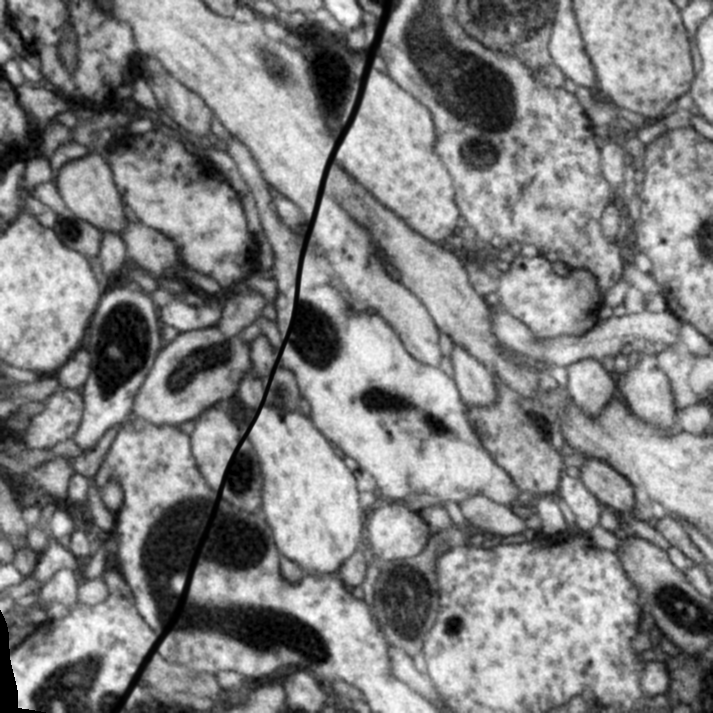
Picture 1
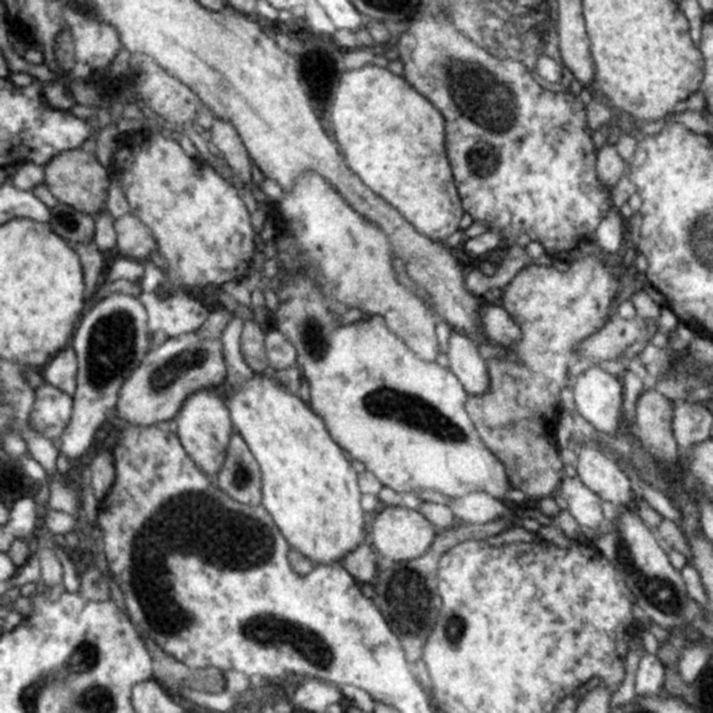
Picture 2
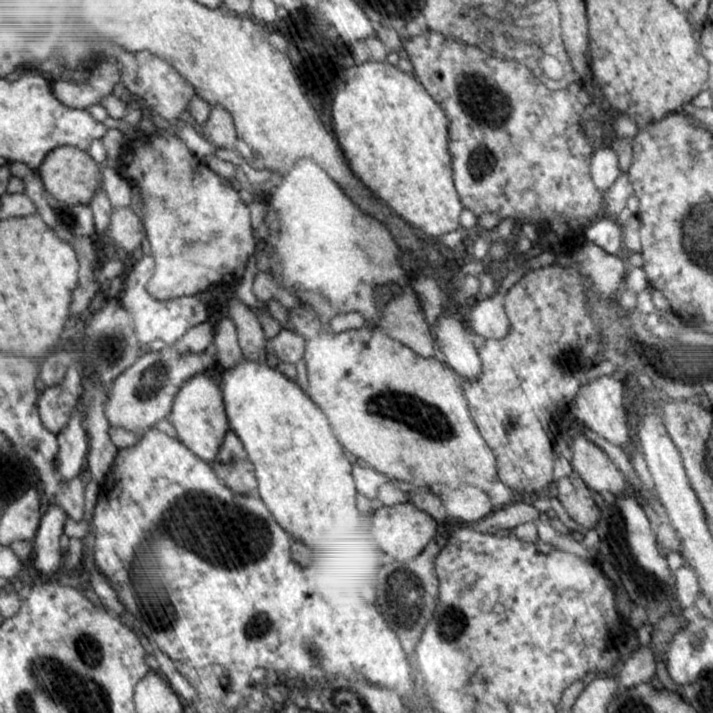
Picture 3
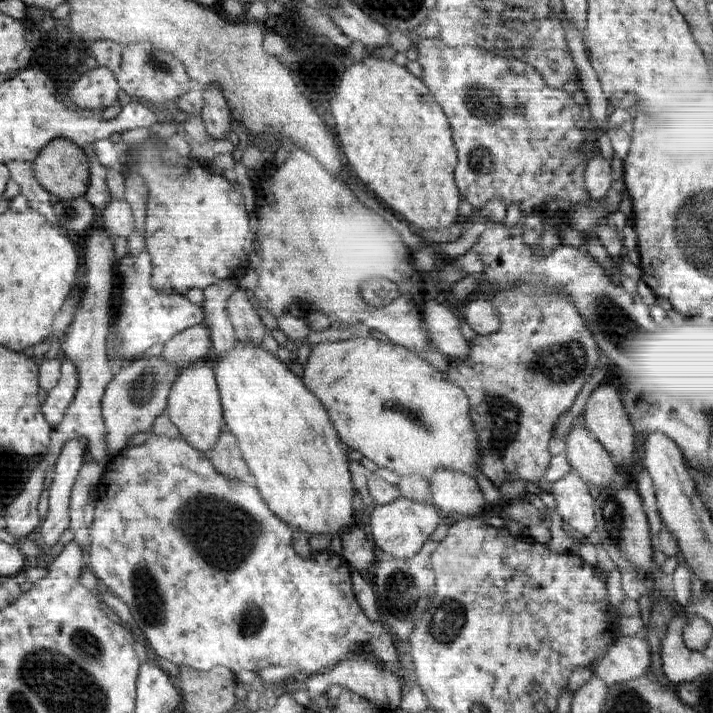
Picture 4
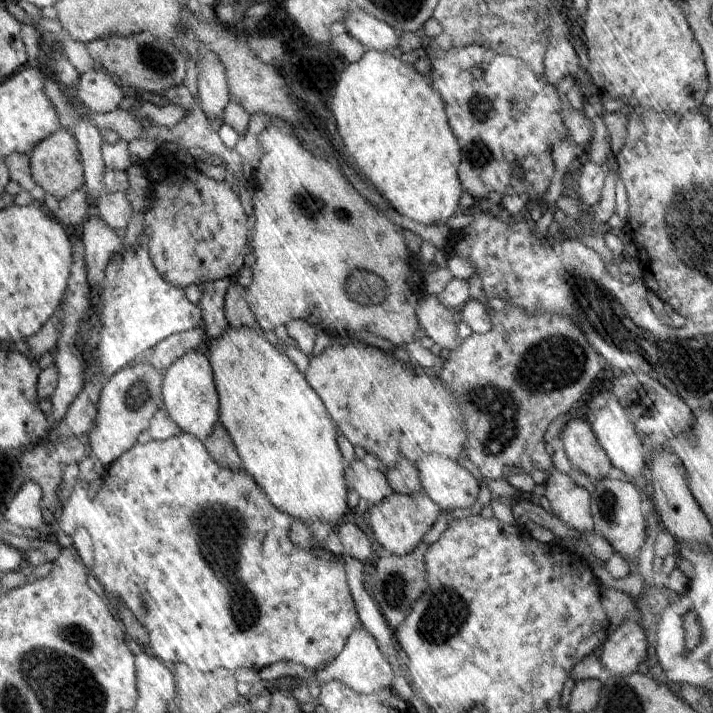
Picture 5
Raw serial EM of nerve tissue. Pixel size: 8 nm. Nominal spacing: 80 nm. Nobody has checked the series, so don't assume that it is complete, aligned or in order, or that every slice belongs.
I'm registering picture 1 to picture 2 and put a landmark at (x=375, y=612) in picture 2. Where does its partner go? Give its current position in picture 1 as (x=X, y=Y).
(x=367, y=609)

